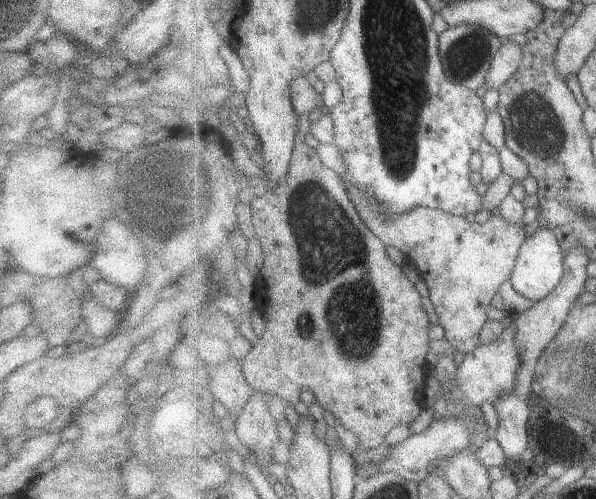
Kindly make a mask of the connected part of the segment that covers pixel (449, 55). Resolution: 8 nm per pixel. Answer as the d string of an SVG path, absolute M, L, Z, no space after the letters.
M453 25L440 35L441 59L444 60L445 71L453 83L459 83L469 89L477 91L487 84L487 74L503 47L503 37L493 35L491 31L475 25Z

